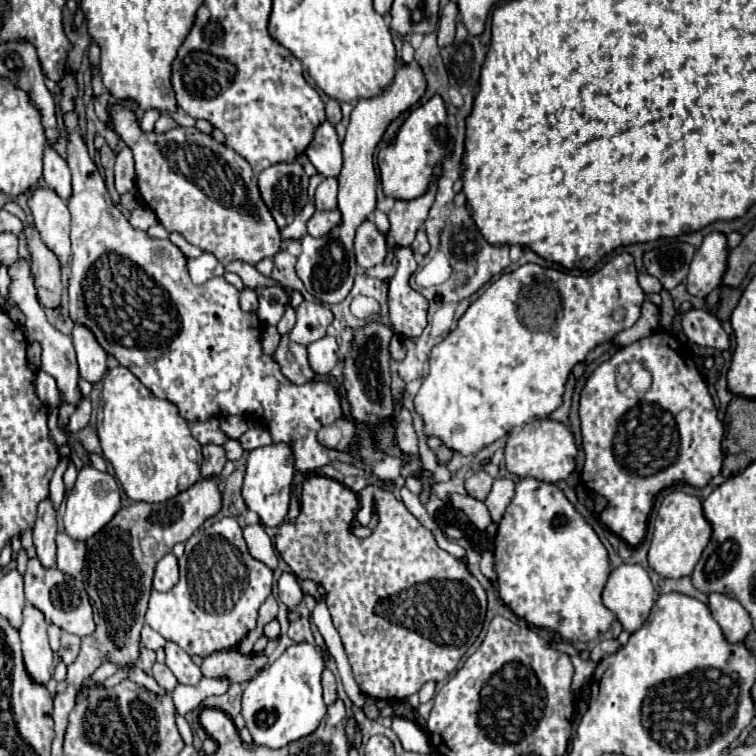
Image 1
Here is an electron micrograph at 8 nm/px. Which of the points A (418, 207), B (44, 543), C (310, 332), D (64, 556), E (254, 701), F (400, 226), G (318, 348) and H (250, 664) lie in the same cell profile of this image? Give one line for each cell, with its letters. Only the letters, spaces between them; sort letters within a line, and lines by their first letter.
A F
B
C
D
E
G
H

